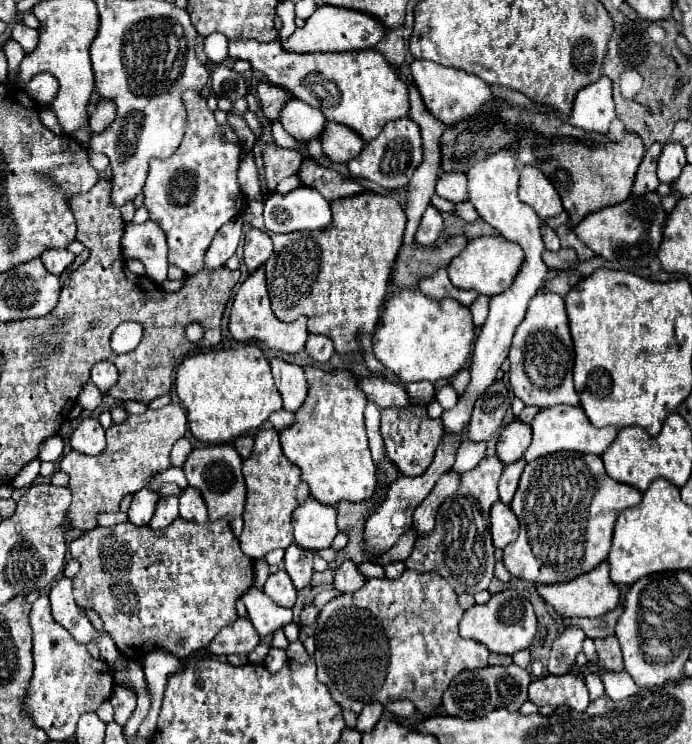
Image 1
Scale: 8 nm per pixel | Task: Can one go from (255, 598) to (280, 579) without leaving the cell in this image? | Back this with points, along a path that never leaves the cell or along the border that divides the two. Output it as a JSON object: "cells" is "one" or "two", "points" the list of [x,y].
{"cells":"two","points":[[261,587],[262,590],[267,594],[267,597],[271,599],[271,601],[274,601],[277,605],[280,605],[281,607],[291,609]]}

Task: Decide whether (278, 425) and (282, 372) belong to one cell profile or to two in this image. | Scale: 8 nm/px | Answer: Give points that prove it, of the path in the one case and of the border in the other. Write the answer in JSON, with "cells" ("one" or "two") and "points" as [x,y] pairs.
{"cells":"two","points":[[282,408],[285,409],[285,411],[292,411],[294,414]]}

